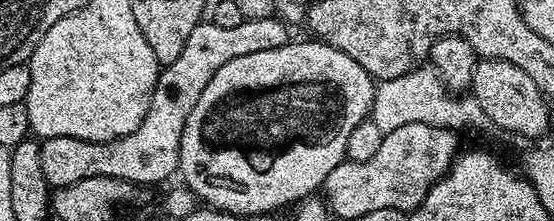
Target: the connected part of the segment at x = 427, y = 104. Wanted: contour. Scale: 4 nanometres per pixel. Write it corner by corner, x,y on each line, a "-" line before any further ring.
417,66
406,75
381,82
376,89
370,119
382,132
398,130
408,123
426,123
428,126
461,131
466,127
482,129
489,124
488,116
479,106
478,99
470,95
452,96
440,79
439,73
431,66

